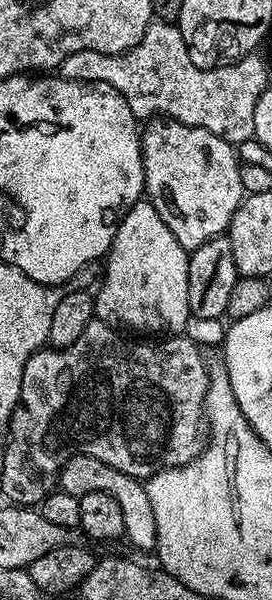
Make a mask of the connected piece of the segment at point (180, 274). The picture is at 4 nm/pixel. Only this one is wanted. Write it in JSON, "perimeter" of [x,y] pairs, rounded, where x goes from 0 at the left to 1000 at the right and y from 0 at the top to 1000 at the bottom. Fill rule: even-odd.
{"perimeter":[[[518,332],[452,360],[415,405],[386,423],[371,473],[349,488],[349,525],[426,550],[485,548],[496,558],[658,558],[706,533],[695,417],[651,405],[636,385],[607,378],[592,358],[577,358],[537,332]]]}

